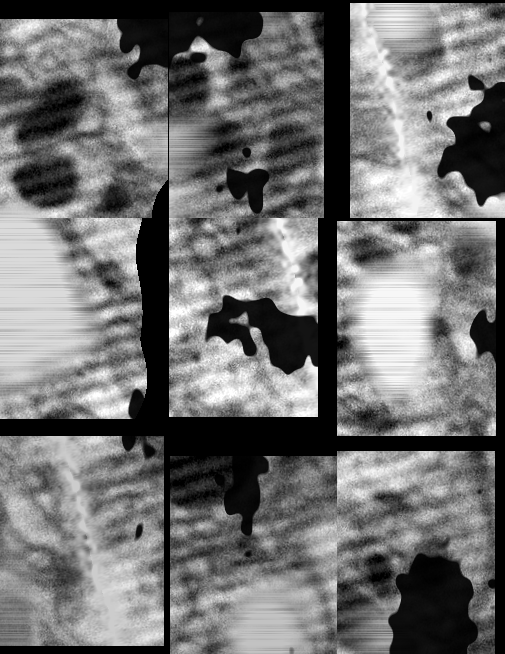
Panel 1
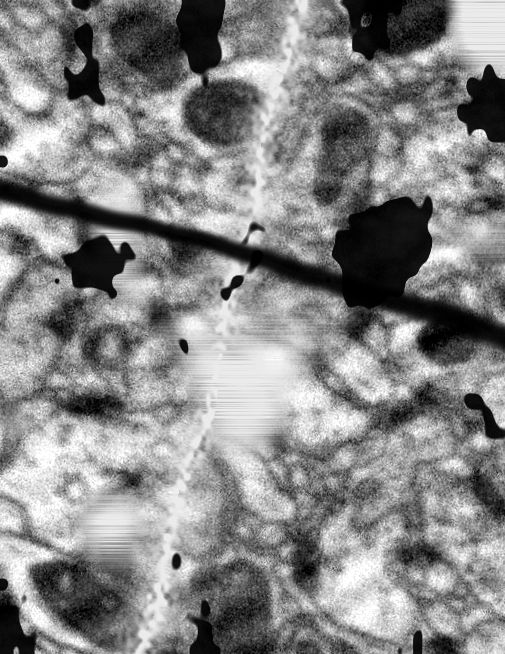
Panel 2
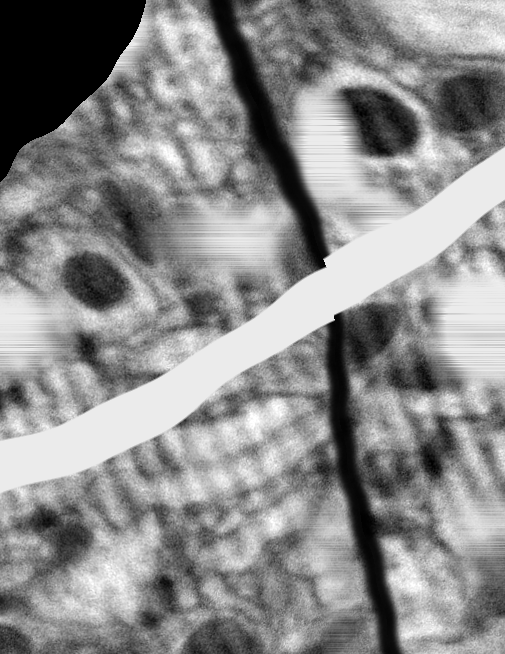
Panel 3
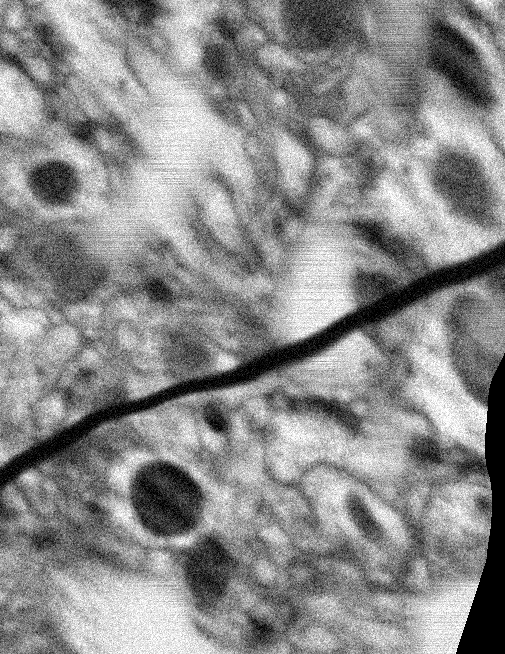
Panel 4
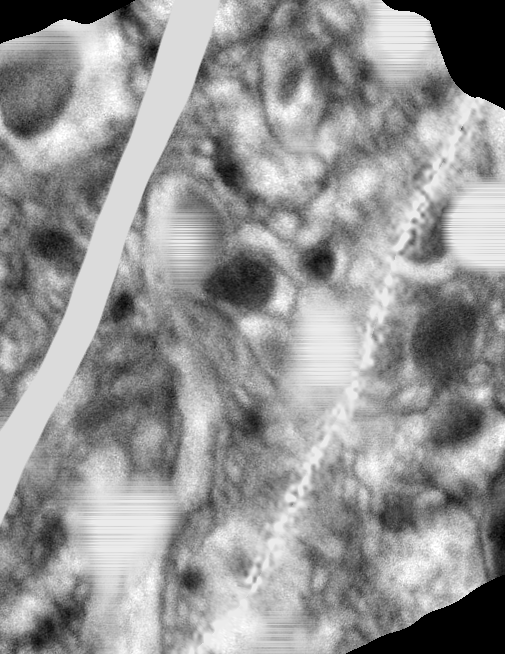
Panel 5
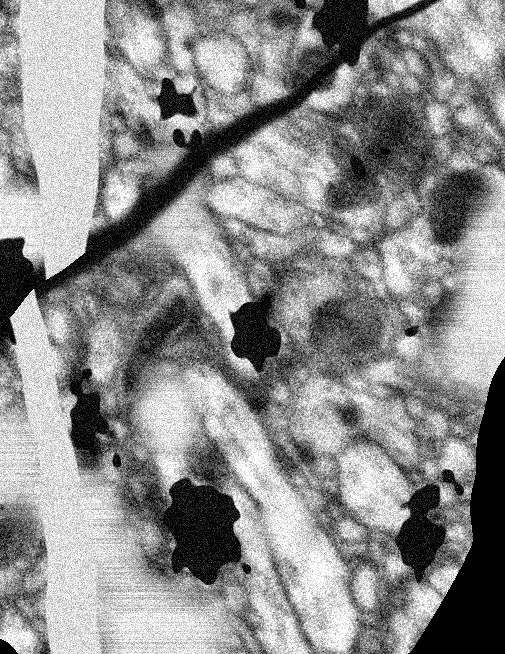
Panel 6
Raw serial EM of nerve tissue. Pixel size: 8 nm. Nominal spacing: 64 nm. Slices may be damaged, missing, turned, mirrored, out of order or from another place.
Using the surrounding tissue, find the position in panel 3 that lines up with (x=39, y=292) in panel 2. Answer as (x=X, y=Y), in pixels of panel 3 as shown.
(x=475, y=447)

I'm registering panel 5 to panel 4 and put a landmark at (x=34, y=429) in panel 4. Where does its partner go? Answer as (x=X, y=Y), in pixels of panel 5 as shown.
(x=440, y=393)

